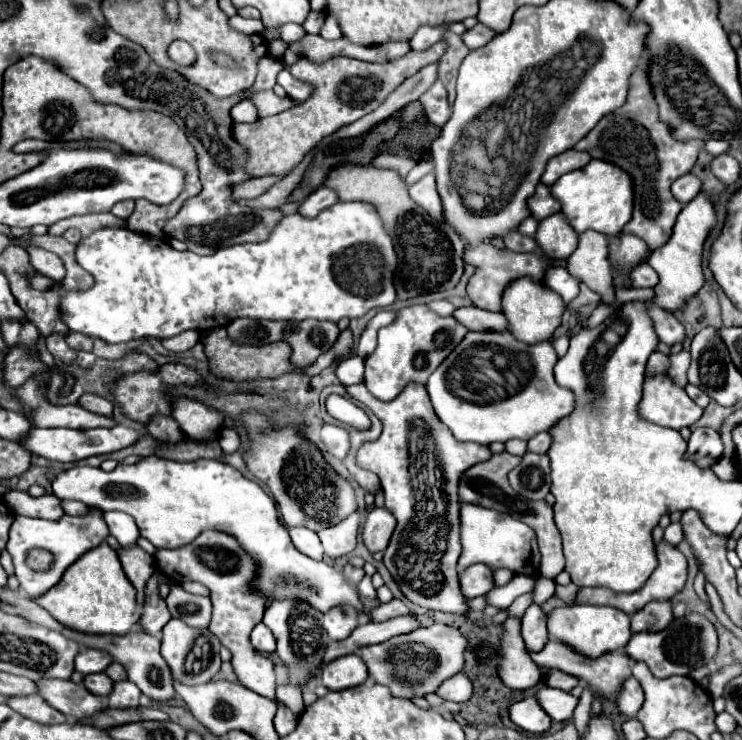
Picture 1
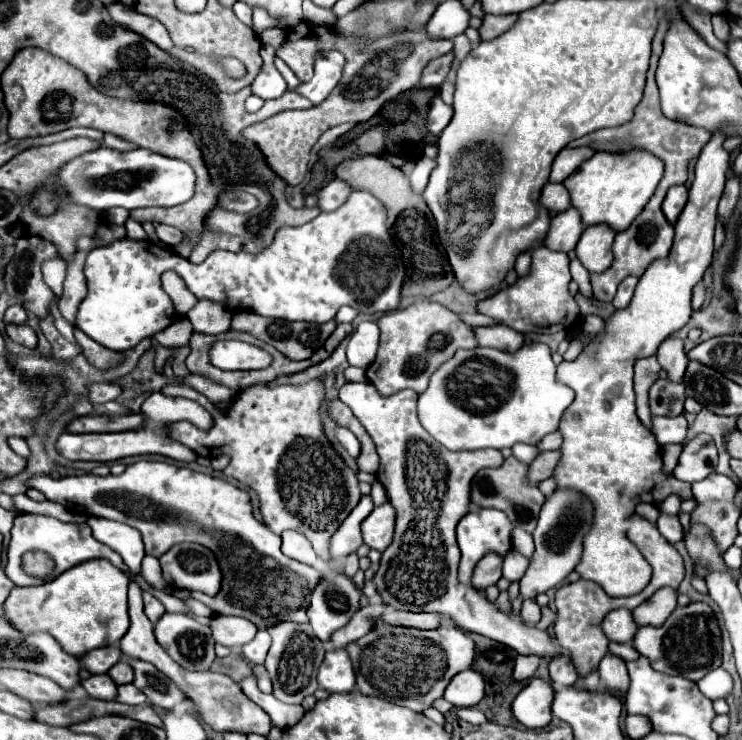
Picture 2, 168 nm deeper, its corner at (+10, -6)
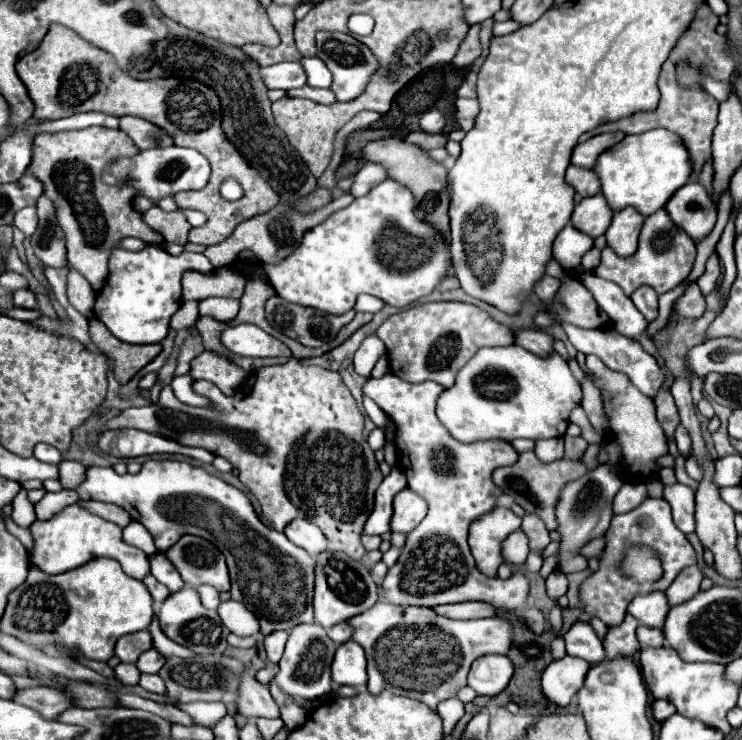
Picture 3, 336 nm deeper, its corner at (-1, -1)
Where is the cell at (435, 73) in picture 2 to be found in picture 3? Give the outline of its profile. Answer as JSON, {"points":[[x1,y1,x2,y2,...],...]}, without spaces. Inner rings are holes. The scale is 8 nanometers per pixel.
{"points":[[472,25,466,39,462,41,456,59,452,61,456,67,468,67,476,57,480,57,482,45,480,45,480,25]]}

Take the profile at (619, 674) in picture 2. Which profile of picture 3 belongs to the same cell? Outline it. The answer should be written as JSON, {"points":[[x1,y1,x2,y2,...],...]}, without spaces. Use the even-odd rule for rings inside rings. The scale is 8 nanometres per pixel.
{"points":[[626,615,620,625,608,627,608,633,604,637,604,649,608,659,614,659,618,655,636,655,640,651,636,627,638,623,636,619,632,619,632,615]]}

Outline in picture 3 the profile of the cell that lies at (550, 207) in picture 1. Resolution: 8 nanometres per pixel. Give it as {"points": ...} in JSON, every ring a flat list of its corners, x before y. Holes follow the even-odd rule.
{"points":[[570,165,568,171,566,171,566,181,572,183,572,187,582,197,590,197,590,195,600,193,600,179,596,179,596,171,594,169]]}

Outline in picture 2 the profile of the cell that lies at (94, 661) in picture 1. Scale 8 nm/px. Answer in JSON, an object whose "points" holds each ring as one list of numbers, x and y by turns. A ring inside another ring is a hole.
{"points":[[115,646,97,648,81,656,81,668,85,668,89,674,105,674,111,666,115,666,121,660,121,650]]}

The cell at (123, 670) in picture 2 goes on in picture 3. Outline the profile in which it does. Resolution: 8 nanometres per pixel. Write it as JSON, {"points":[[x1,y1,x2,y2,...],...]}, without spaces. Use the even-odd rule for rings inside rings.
{"points":[[150,649,150,651,146,651,146,653,140,655,140,659,138,659,136,665,138,665,138,669,142,673,158,673,164,663,166,663,166,659,156,649]]}

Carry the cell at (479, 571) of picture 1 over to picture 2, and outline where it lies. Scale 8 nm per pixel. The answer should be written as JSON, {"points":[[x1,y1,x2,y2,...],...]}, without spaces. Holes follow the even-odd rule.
{"points":[[487,554,481,558,473,570,471,586,477,590,485,590,487,586,493,586,501,578,501,564,503,558,499,554]]}

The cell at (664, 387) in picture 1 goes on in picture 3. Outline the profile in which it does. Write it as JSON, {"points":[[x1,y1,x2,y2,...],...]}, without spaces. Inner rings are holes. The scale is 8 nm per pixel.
{"points":[[678,425,678,429,676,429,676,445,678,445,678,451,682,453,682,457,690,457,690,435,682,425]]}

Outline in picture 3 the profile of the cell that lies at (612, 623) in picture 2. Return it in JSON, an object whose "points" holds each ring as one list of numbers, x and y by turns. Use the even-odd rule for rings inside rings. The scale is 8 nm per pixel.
{"points":[[664,591,640,593,628,605,628,613,648,627,662,627,664,615,668,615,668,611,670,611,670,605]]}

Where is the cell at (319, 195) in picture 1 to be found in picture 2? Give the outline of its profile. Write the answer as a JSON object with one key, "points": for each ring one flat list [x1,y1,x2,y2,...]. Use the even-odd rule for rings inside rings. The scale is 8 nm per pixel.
{"points":[[333,180,317,192,317,208,321,212,333,212,347,200,349,194,351,194,351,188,347,182]]}

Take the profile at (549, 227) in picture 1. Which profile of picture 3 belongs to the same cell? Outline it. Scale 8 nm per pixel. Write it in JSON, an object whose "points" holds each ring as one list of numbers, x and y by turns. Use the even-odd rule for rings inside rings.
{"points":[[594,195,594,197,584,197,574,213,572,213,572,225,592,237,600,237,612,223,614,211,608,207,604,201,604,195]]}

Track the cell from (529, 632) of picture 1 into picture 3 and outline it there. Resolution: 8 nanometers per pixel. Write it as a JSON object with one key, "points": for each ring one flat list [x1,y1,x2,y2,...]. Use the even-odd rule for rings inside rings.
{"points":[[552,571,546,579,546,587,548,587,548,595,552,599,558,599,560,595,566,595,568,591,568,579,562,571]]}

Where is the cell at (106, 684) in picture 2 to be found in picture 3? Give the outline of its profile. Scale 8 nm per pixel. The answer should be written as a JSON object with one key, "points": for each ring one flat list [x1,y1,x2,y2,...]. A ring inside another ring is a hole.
{"points":[[120,663,116,667,116,679,120,679,124,685,138,685,140,681,140,671,136,665,130,663]]}

